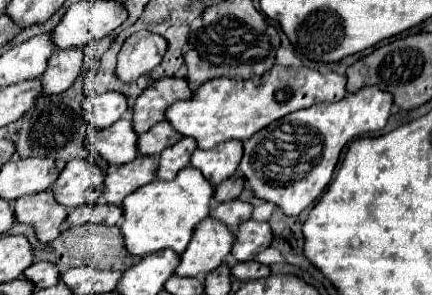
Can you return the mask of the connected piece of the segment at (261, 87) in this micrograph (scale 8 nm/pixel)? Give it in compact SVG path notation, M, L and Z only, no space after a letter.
M273 65L261 77L249 77L249 79L219 77L219 79L205 81L193 91L189 99L181 99L173 103L165 111L165 121L169 121L179 135L193 137L197 141L197 149L211 149L231 139L247 141L251 135L255 135L269 123L293 111L323 101L329 103L341 101L341 97L347 95L345 83L347 83L345 75L337 75L337 73L323 75L317 69L309 69L309 67Z

